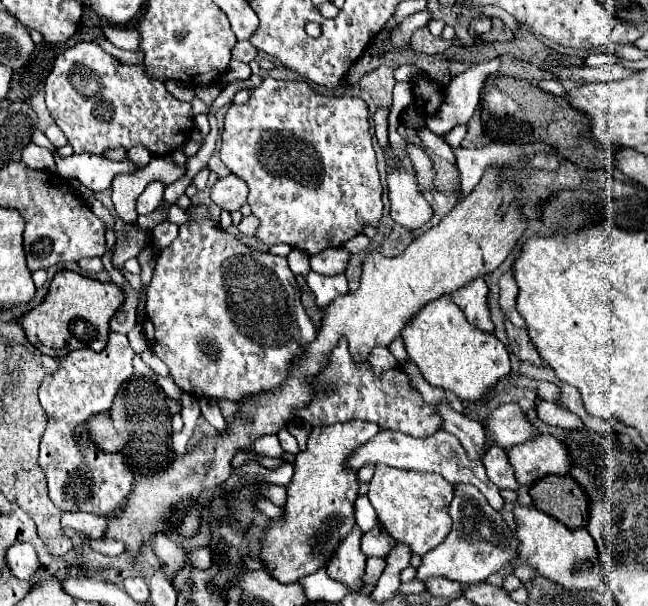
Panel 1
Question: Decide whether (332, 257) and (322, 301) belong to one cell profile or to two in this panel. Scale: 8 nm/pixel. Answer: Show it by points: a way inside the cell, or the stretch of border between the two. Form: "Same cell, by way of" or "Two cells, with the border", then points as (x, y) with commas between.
Two cells, with the border (311, 271), (329, 276), (334, 276), (340, 274), (341, 272), (344, 272)

